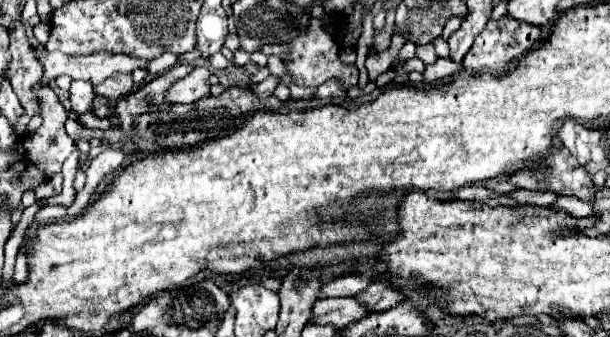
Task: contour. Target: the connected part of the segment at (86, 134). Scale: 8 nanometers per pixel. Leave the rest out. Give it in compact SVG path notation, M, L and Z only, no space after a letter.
M72 118L66 120L66 132L68 132L74 140L78 140L78 138L82 138L82 140L90 140L90 138L92 138L92 134L90 134L92 130L78 126L78 122L72 120Z

